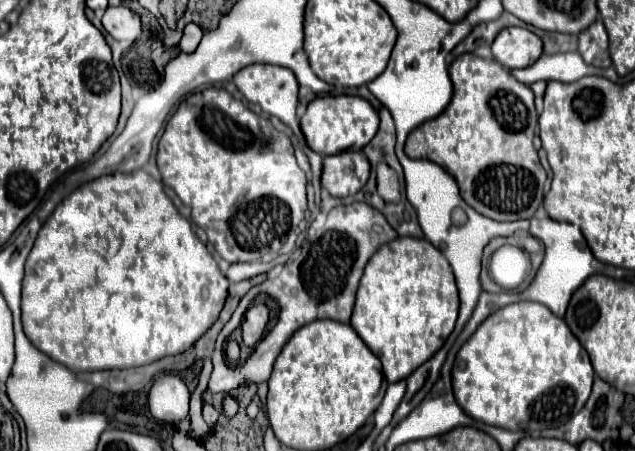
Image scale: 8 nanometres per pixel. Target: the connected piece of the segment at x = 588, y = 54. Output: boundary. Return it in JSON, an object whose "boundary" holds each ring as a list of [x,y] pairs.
{"boundary":[[[597,18],[587,30],[579,34],[579,54],[591,66],[599,68],[611,66],[611,56],[607,50],[607,30],[601,18]]]}

